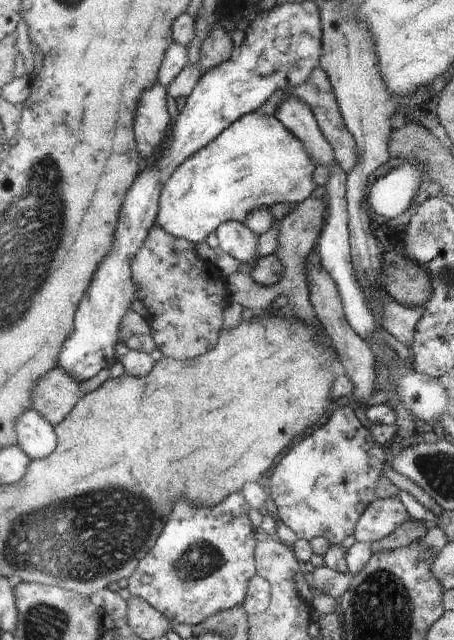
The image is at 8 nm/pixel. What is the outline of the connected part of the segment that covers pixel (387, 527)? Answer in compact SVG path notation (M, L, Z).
M399 498L374 500L357 521L355 540L367 545L373 544L407 524L408 518L407 510Z

